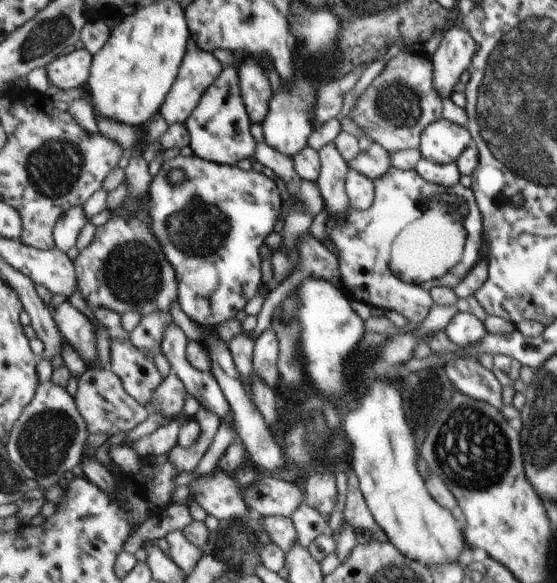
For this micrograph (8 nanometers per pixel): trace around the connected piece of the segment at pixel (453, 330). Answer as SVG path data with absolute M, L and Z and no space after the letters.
M458 312L446 326L446 332L450 340L461 348L480 342L487 334L486 324L468 312Z

